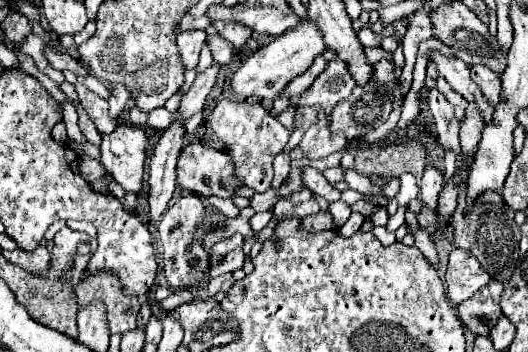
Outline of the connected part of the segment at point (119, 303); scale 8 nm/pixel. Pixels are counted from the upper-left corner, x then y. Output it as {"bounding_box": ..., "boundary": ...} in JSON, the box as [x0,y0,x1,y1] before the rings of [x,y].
{"bounding_box":[76,269,140,333],"boundary":[[[88,269],[82,271],[82,277],[76,285],[78,305],[84,307],[90,301],[98,299],[108,307],[108,323],[112,333],[136,329],[140,299],[130,299],[130,295],[122,291],[122,283],[118,283],[114,275],[106,275],[106,271],[98,271],[98,275],[86,275],[86,271]]]}

